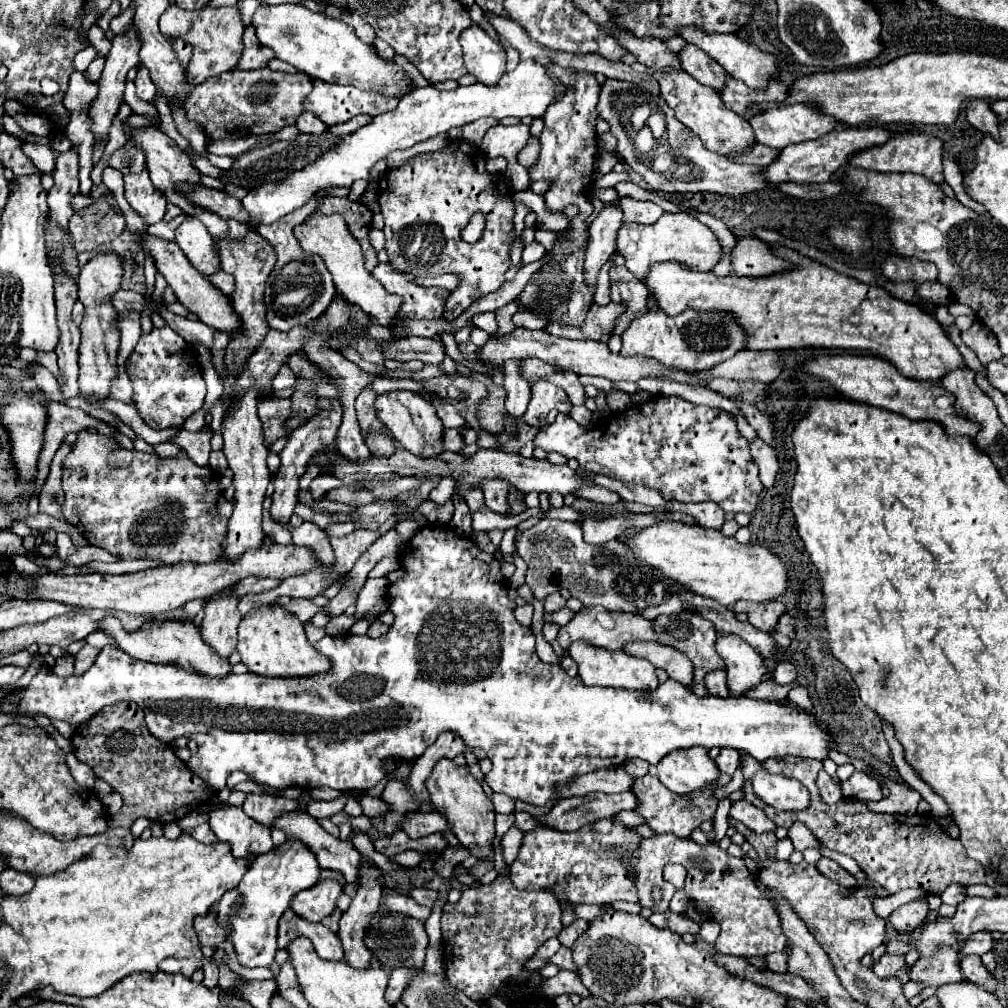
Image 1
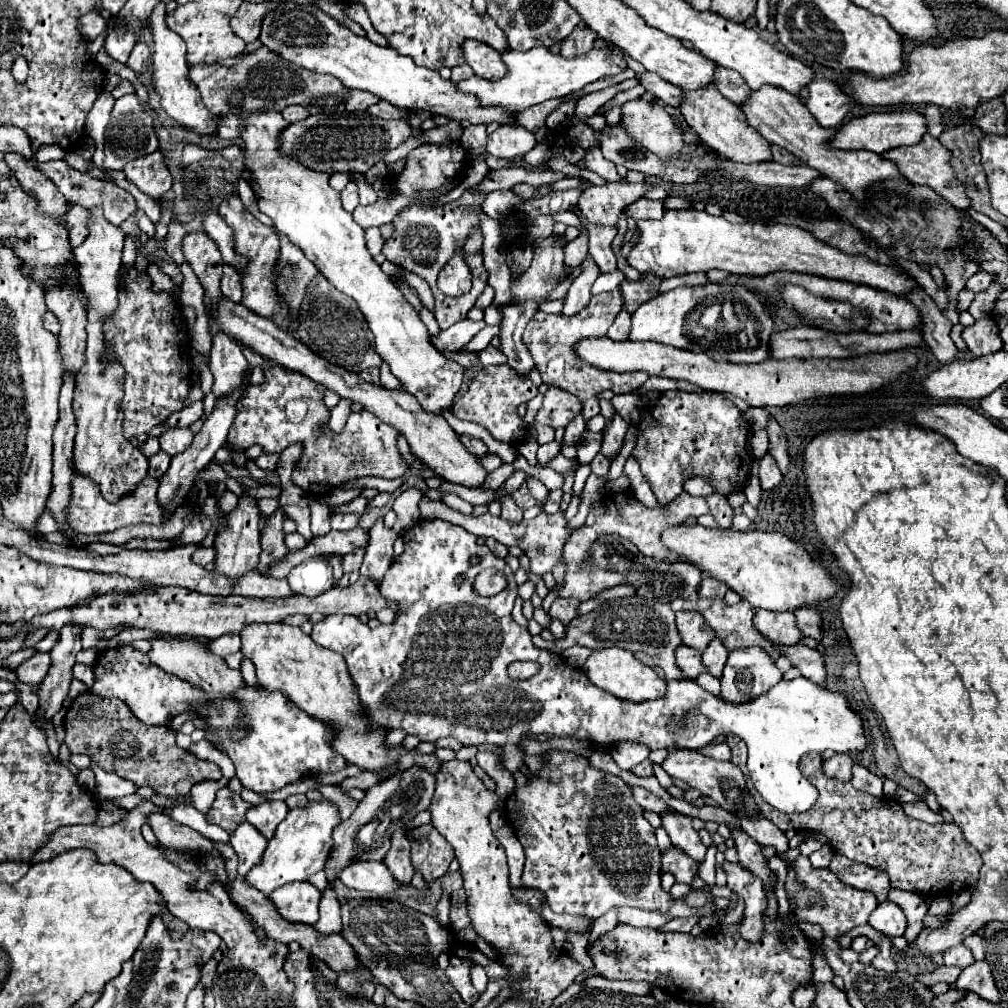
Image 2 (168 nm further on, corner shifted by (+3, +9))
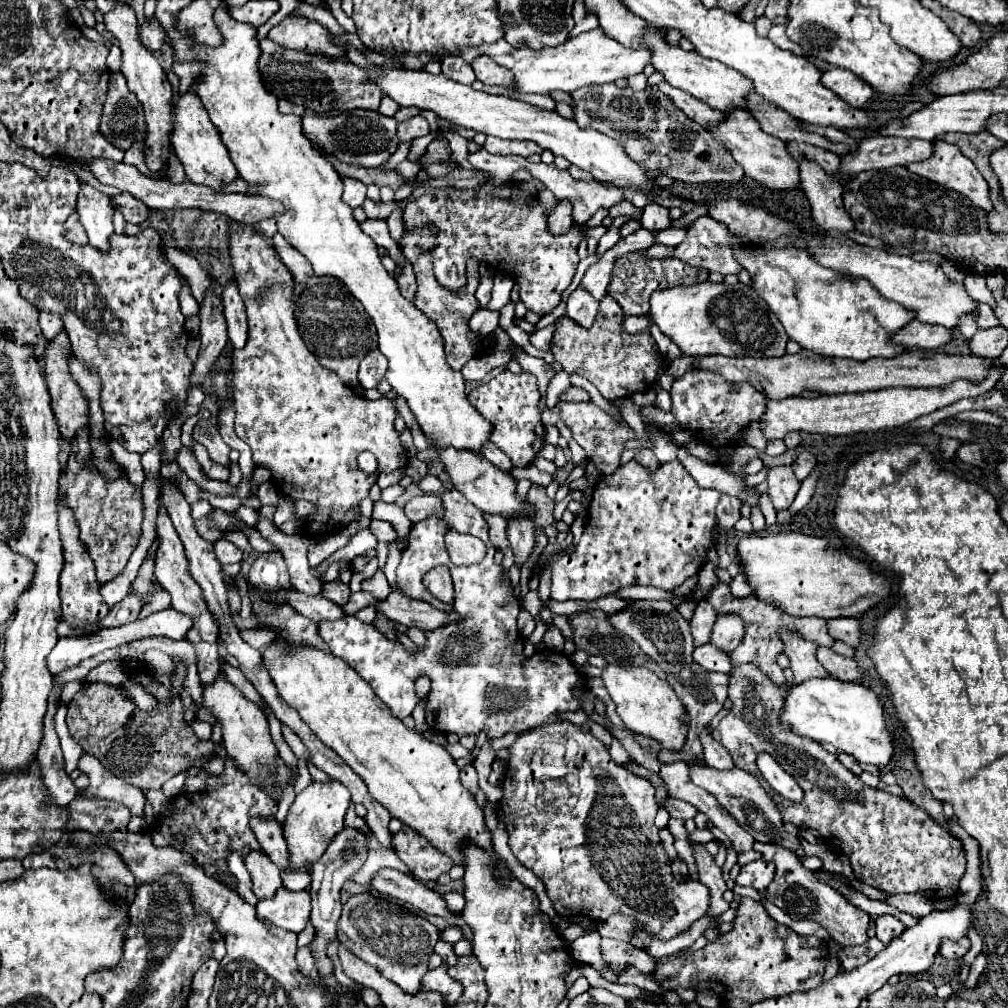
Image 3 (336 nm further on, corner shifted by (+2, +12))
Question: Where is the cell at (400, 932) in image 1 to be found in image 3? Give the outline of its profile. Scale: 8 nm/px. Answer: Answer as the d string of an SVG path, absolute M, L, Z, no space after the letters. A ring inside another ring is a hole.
M368 892L348 898L338 922L338 940L360 960L378 968L380 974L398 984L408 994L422 992L422 978L428 972L428 958L438 942L438 928L420 914L398 902L372 896Z

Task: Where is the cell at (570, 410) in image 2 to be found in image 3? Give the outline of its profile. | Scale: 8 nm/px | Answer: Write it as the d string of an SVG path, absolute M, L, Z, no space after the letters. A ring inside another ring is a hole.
M558 402L556 404L562 422L572 430L574 440L586 450L586 456L596 464L600 474L612 474L618 468L620 454L624 450L624 442L628 438L634 438L634 432L630 426L620 424L616 418L612 418L608 412L600 410L594 402Z

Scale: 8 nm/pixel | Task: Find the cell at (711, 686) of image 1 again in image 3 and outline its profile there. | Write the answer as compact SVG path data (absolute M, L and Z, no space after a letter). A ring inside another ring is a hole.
M722 616L716 620L712 630L712 646L720 648L726 654L732 654L732 650L742 640L742 620L734 616Z

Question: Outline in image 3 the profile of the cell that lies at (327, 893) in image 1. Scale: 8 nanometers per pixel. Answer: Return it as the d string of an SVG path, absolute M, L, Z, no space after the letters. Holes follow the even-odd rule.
M278 888L272 898L264 898L256 904L258 918L268 920L270 924L290 930L290 932L300 932L308 924L310 918L310 908L312 908L312 898L308 890L292 892L288 888Z

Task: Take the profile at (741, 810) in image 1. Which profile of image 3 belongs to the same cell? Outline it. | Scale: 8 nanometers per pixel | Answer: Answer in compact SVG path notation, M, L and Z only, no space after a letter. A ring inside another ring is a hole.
M756 842L754 850L762 852L764 860L772 862L776 866L776 876L774 876L772 884L768 886L766 898L772 904L776 904L780 910L784 910L792 920L818 922L844 948L864 944L868 940L866 928L868 928L870 916L866 912L862 912L860 908L852 906L850 902L846 902L846 898L838 890L834 890L830 884L822 882L816 876L816 872L806 870L796 852L780 846L780 844L774 844L774 842Z

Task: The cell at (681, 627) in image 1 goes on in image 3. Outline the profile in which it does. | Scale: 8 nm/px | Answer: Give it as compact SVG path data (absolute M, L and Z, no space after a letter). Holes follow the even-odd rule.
M700 600L698 606L696 606L696 612L690 620L690 632L692 632L692 638L694 638L696 646L702 646L710 640L714 622L716 622L714 608L706 600Z

